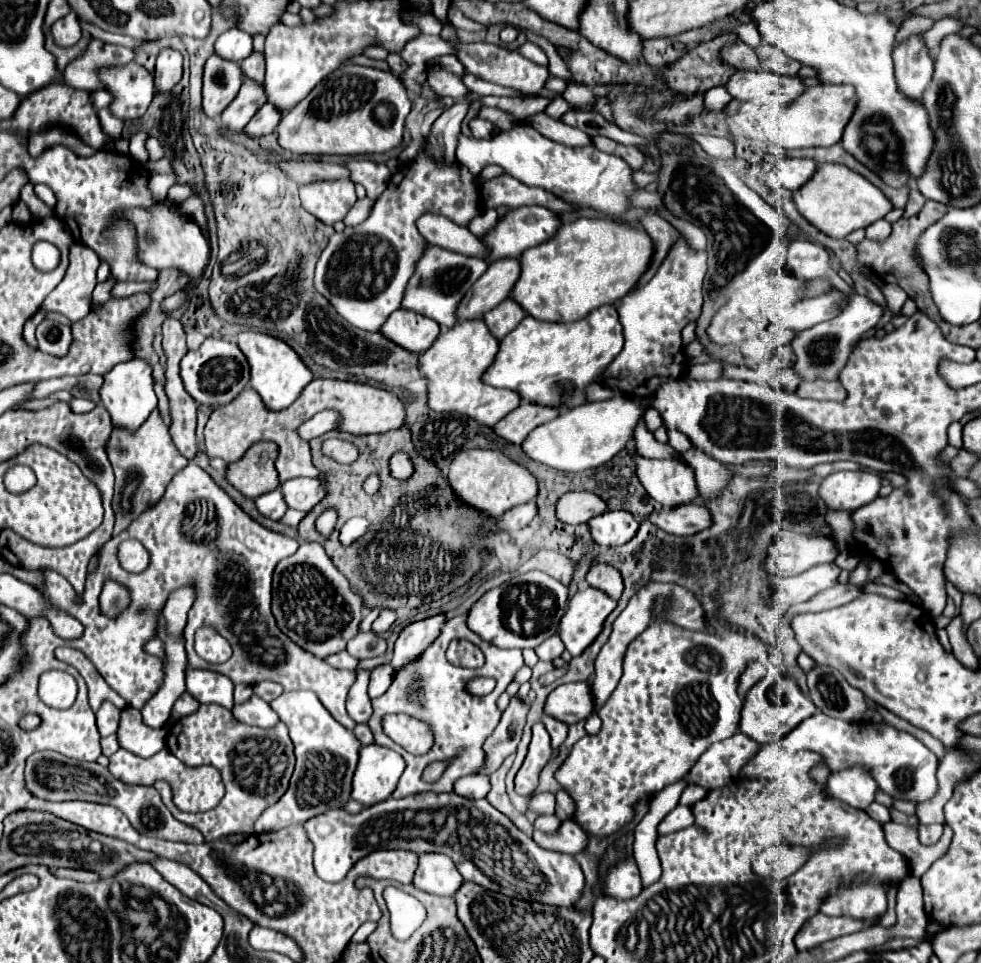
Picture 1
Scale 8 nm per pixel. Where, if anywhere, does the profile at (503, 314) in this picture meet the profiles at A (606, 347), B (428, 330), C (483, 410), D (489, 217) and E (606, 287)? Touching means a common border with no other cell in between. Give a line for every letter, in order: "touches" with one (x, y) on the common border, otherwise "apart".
A: touches (513, 329)
B: apart
C: touches (490, 330)
D: apart
E: touches (519, 304)

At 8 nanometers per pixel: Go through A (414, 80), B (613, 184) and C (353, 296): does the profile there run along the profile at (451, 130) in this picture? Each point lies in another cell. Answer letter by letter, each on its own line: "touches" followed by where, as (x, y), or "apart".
A: apart
B: touches (456, 147)
C: touches (436, 158)

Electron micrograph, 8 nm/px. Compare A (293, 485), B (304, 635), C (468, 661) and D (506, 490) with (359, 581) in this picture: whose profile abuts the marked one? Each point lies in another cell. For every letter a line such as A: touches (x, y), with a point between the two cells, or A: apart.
A: touches (325, 497)
B: touches (338, 569)
C: apart
D: touches (466, 502)

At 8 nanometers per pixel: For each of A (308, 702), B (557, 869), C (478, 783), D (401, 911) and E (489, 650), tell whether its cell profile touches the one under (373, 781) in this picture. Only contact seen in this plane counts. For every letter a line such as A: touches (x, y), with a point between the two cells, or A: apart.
A: touches (354, 772)
B: touches (378, 802)
C: apart
D: apart
E: touches (400, 755)

